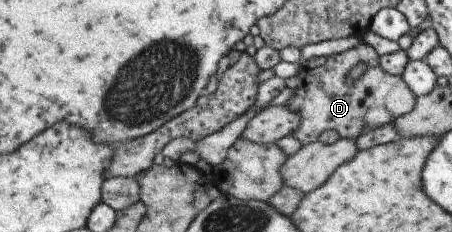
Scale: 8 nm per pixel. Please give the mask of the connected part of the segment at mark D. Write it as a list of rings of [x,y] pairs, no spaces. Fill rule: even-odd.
[[[367,43],[348,49],[342,53],[332,54],[324,57],[313,58],[306,62],[295,64],[297,72],[293,77],[286,80],[286,87],[295,88],[295,97],[285,104],[288,110],[292,110],[300,116],[300,125],[292,132],[301,145],[309,144],[318,140],[319,135],[325,131],[336,130],[340,137],[355,139],[364,132],[393,123],[397,117],[408,113],[414,108],[416,96],[405,84],[399,75],[385,72],[378,63],[378,54]],[[358,62],[366,64],[366,71],[352,85],[346,85],[344,78],[349,69]]]

